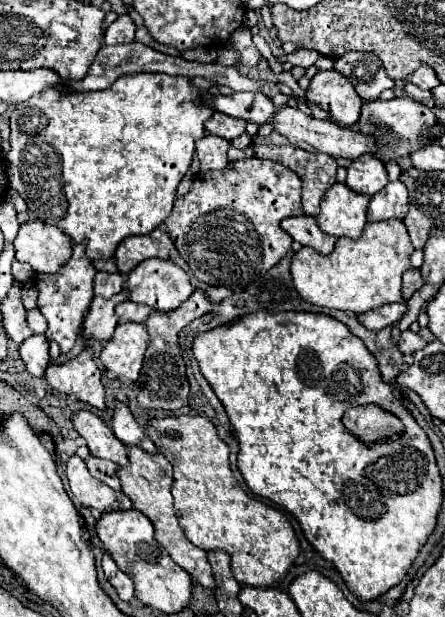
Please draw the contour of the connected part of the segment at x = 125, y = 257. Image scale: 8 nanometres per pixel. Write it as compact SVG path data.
M154 229L148 235L126 237L118 245L114 259L116 259L116 267L120 273L130 273L144 259L152 259L152 257L168 259L172 249L174 249L174 243L170 235L162 229Z

